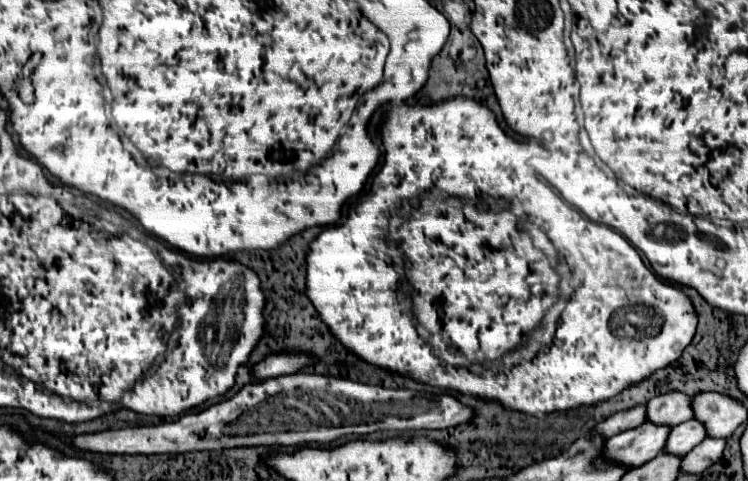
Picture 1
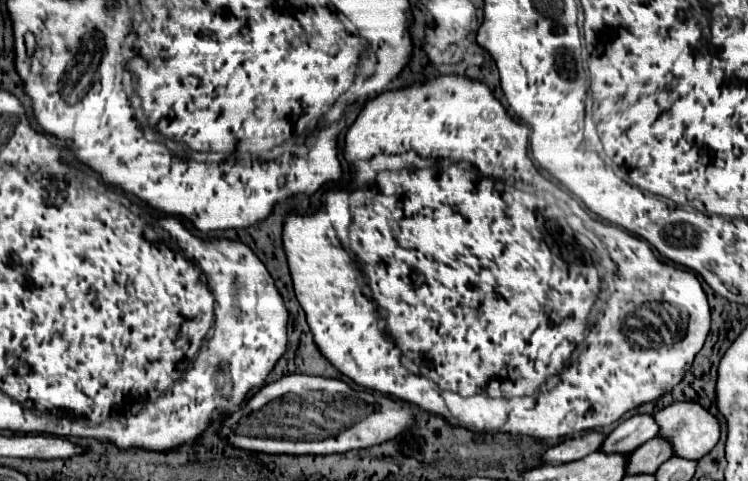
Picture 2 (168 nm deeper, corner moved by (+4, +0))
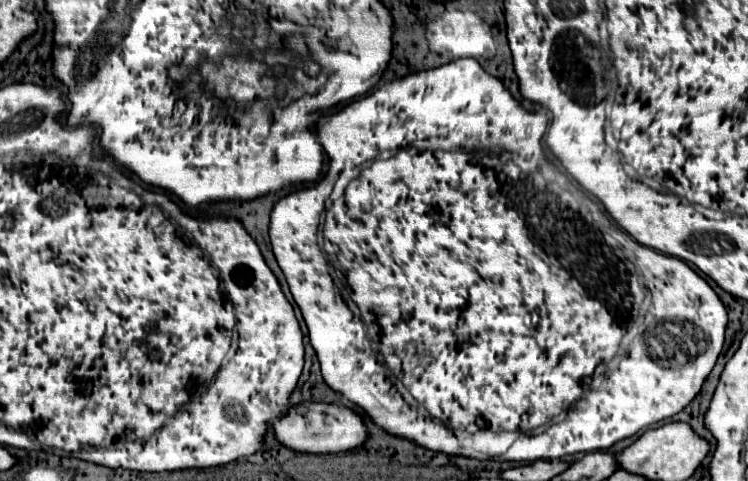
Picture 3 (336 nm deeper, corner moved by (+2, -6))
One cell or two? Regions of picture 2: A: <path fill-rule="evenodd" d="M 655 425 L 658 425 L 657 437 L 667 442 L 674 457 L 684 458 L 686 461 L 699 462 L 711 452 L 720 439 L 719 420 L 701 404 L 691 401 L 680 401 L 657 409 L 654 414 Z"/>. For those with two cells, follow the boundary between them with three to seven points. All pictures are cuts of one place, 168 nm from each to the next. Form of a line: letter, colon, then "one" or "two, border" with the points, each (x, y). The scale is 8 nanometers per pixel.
A: one

